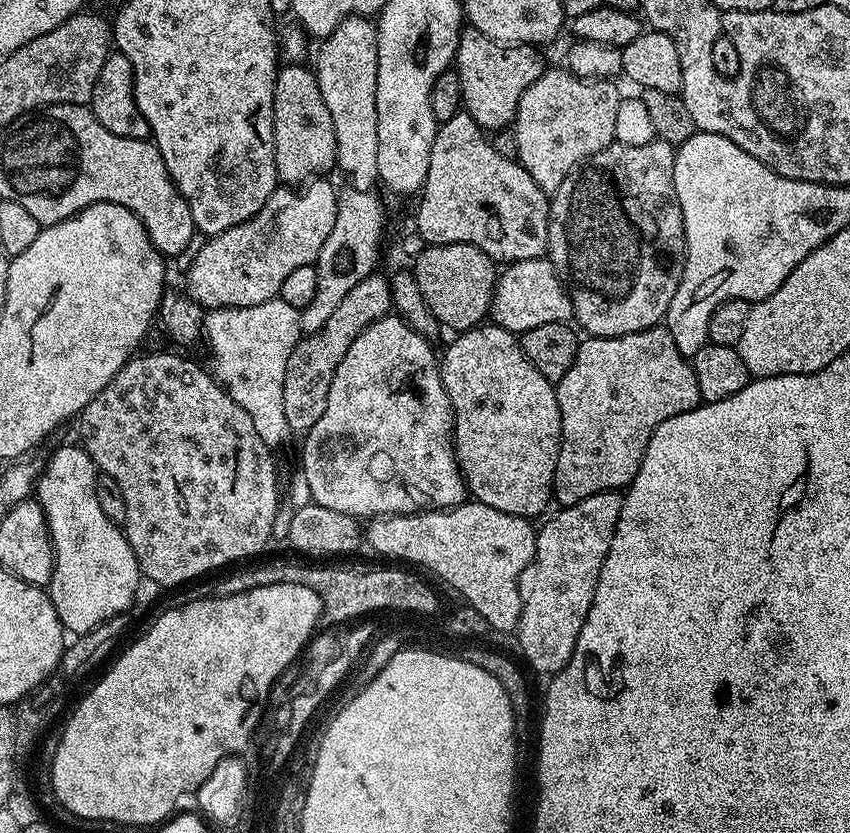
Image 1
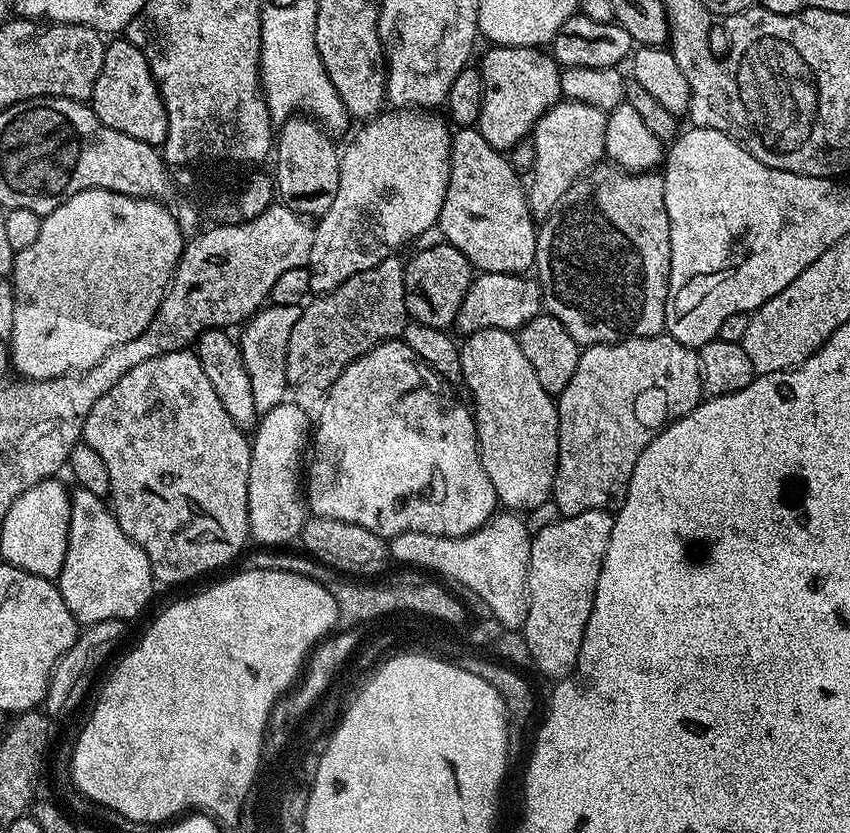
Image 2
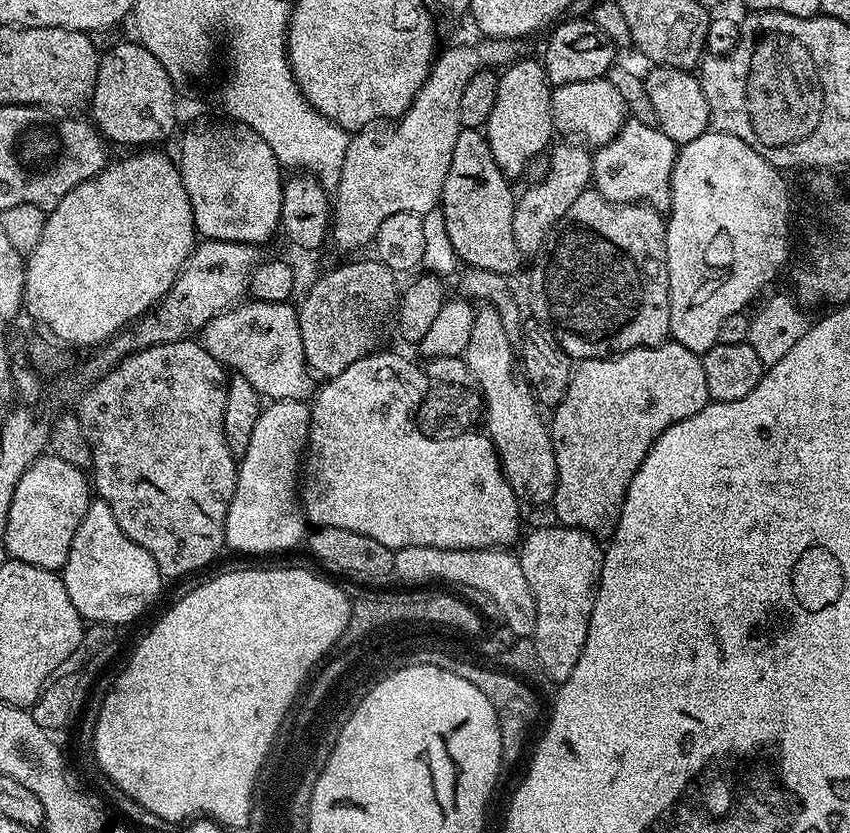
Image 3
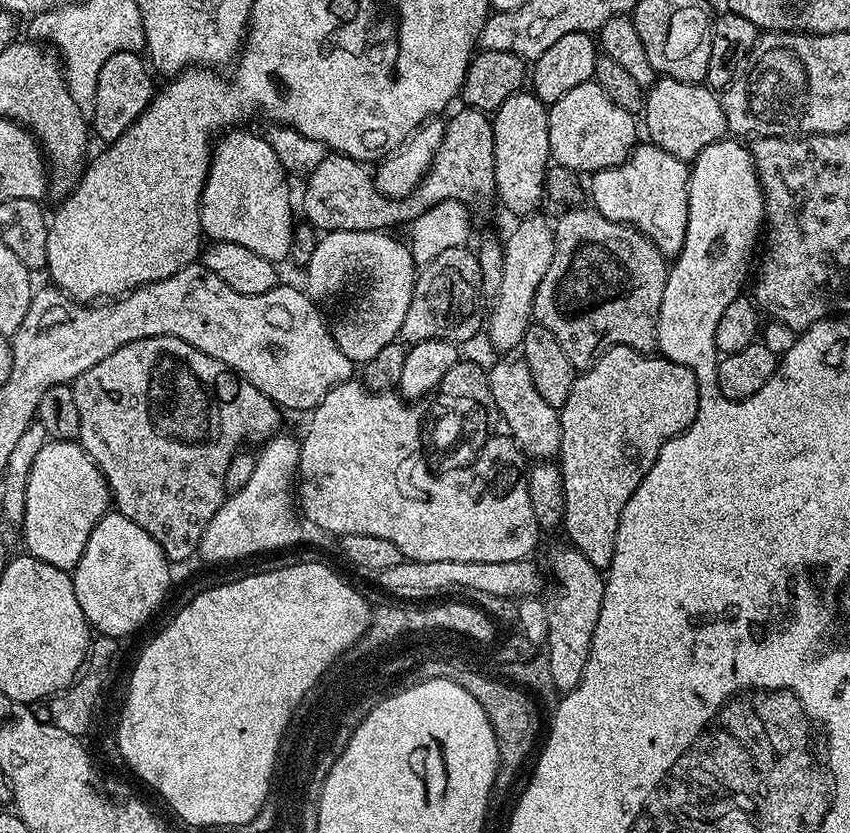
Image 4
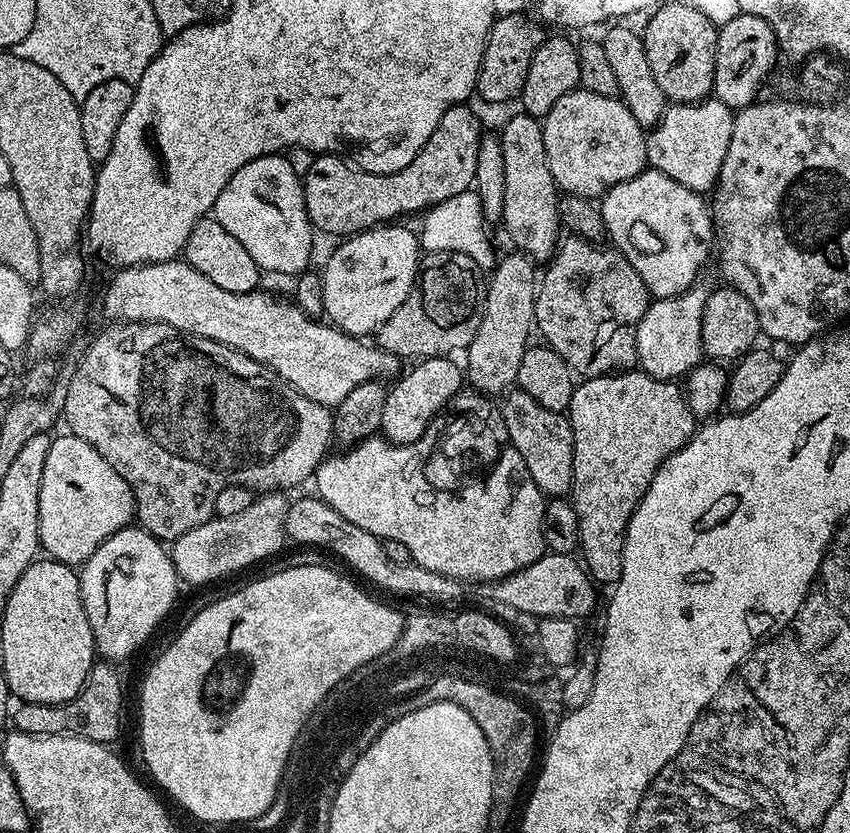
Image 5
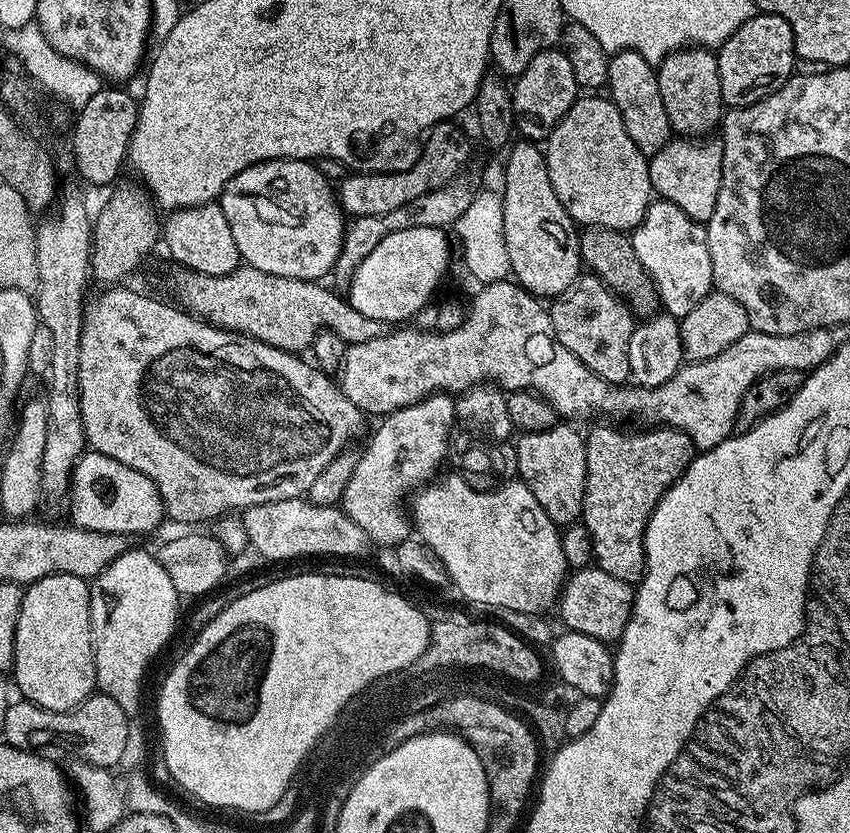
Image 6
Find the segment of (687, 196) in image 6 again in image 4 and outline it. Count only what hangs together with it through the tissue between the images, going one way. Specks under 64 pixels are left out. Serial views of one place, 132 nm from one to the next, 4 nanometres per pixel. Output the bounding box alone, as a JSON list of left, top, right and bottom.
[642,76,728,162]

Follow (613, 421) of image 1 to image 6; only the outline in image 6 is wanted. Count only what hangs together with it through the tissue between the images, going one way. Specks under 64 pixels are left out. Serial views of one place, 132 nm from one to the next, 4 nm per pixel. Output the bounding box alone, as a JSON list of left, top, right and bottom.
[582,422,698,586]

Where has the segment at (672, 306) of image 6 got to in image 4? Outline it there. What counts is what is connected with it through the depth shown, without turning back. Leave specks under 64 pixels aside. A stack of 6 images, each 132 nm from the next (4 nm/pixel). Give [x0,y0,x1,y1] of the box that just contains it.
[590,142,688,258]

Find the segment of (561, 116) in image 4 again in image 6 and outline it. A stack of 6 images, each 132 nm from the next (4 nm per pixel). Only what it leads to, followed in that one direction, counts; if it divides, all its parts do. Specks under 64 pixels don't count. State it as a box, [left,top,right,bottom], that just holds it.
[544,94,654,234]

